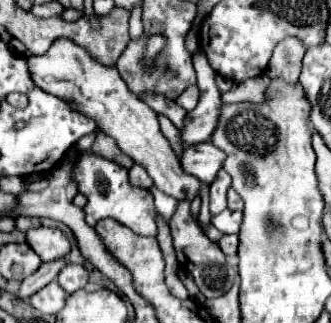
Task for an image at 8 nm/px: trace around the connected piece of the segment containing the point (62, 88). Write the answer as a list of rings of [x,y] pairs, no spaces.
[[[57,39],[47,53],[29,57],[27,69],[39,89],[75,103],[81,113],[95,119],[95,123],[103,127],[107,135],[115,137],[121,151],[135,159],[135,163],[141,163],[163,193],[175,199],[193,199],[201,189],[199,179],[187,175],[181,167],[179,157],[175,151],[171,151],[167,139],[159,129],[157,113],[147,103],[135,99],[131,91],[127,91],[127,85],[115,67],[103,67],[101,63],[95,63],[95,59],[91,59],[83,47],[79,49],[79,45],[71,43],[69,39]]]

